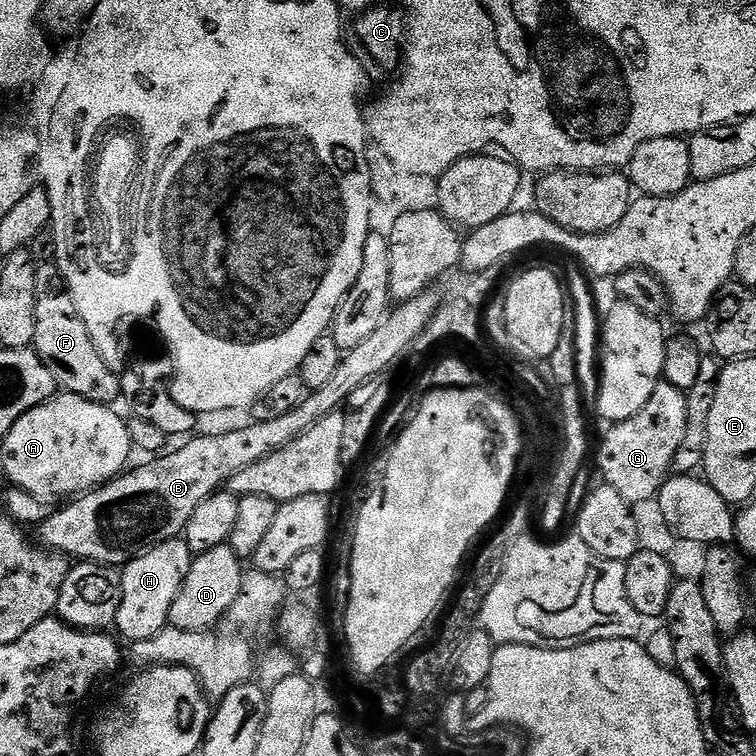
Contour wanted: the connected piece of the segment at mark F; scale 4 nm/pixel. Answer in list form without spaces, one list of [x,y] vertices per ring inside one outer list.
[[[55,262],[41,263],[36,269],[36,305],[34,314],[38,323],[34,325],[34,347],[42,362],[54,374],[57,385],[64,392],[73,392],[75,396],[86,398],[90,402],[98,402],[109,406],[115,405],[121,399],[120,378],[117,369],[107,364],[108,360],[103,352],[94,346],[94,338],[90,338],[90,330],[86,330],[86,322],[78,314],[74,306],[74,298],[68,292],[68,284],[60,273],[60,267]]]

